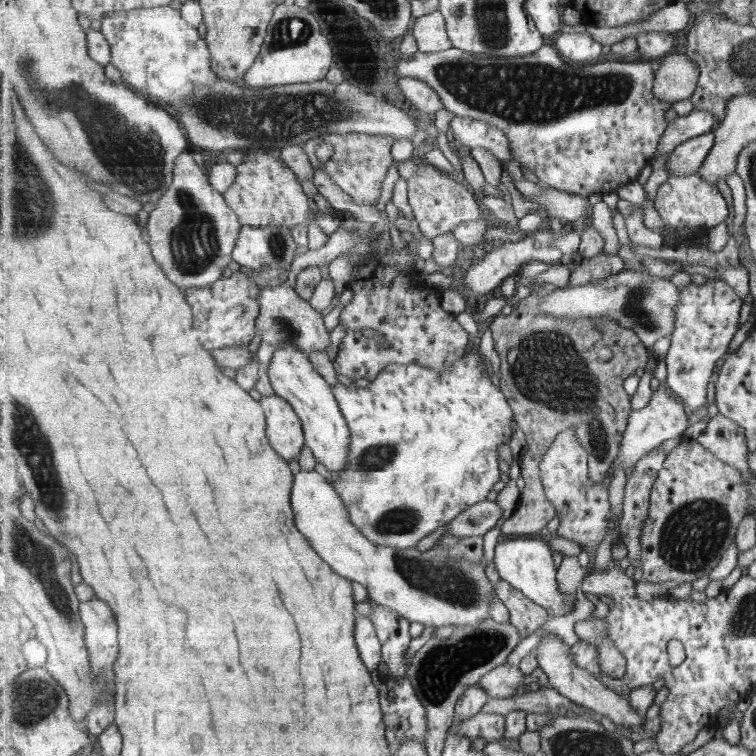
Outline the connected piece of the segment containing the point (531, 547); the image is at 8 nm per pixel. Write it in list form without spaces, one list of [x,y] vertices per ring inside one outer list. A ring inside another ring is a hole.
[[[510,539],[496,546],[494,566],[500,578],[511,583],[517,590],[525,593],[535,602],[541,604],[548,614],[565,616],[575,606],[575,596],[563,594],[558,583],[558,567],[553,560],[553,550],[550,543],[535,539]]]

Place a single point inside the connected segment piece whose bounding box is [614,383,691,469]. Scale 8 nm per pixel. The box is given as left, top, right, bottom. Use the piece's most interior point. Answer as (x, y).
(663, 418)

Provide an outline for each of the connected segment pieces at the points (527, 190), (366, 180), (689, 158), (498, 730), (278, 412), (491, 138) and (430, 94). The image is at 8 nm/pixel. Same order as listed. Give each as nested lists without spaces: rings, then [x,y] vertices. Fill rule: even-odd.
[[[522,179],[513,180],[513,184],[523,198],[524,194],[527,196],[527,200],[530,201],[532,201],[531,198],[535,198],[535,200],[539,198],[539,202],[543,206],[547,206],[551,216],[565,218],[570,223],[586,216],[587,208],[593,208],[593,205],[589,204],[587,197],[557,190],[557,188],[549,187],[541,182],[535,183]]]
[[[349,133],[349,134],[327,134],[321,139],[313,139],[303,145],[313,168],[322,169],[323,172],[329,176],[336,184],[347,192],[354,200],[355,204],[362,207],[370,205],[375,207],[377,200],[381,198],[381,184],[389,172],[389,168],[393,166],[394,156],[392,155],[392,146],[396,143],[393,136],[383,136],[381,134],[363,134],[363,133]],[[321,141],[331,144],[333,146],[333,154],[328,161],[319,165],[317,154],[315,154],[315,146]]]
[[[715,130],[693,138],[675,148],[669,154],[669,172],[671,175],[691,175],[701,170],[712,148],[716,144]]]
[[[477,713],[475,717],[461,720],[449,728],[448,733],[463,733],[471,740],[482,737],[486,744],[495,743],[504,738],[506,730],[506,716],[502,714]]]
[[[277,394],[262,396],[269,440],[285,460],[299,460],[306,445],[304,425],[293,406]]]
[[[455,115],[449,125],[454,131],[455,142],[473,148],[485,148],[501,164],[511,162],[512,145],[505,132],[491,123],[473,117]]]
[[[400,77],[400,80],[407,100],[415,107],[420,118],[443,110],[444,104],[439,93],[427,82],[413,77]]]

